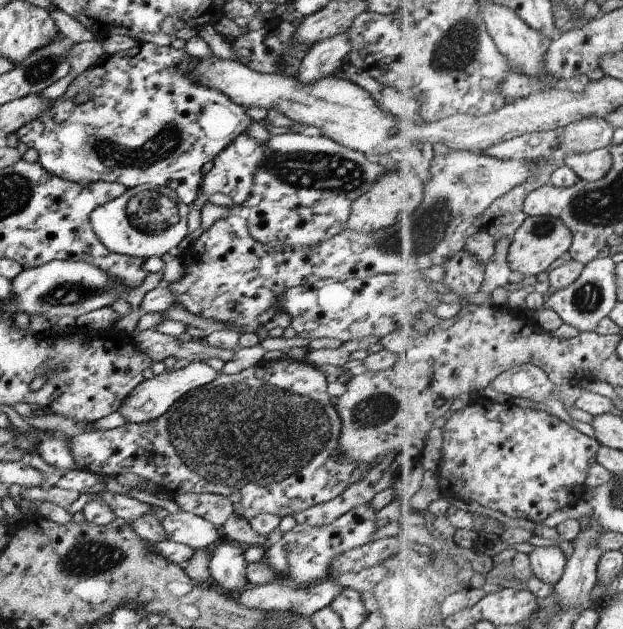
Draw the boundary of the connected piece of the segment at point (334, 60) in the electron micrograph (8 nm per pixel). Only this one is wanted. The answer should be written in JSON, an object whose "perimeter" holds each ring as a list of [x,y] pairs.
{"perimeter":[[[347,32],[314,43],[300,61],[298,74],[294,78],[308,84],[319,78],[333,75],[333,71],[345,61],[351,49]]]}

